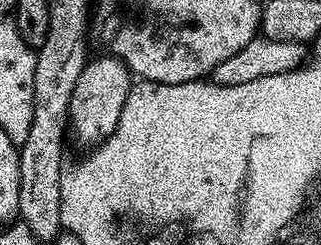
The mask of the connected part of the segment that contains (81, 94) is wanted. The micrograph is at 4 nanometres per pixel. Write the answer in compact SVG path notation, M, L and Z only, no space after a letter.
M109 56L101 57L91 57L87 61L84 72L80 72L80 80L76 80L76 89L72 91L70 101L69 129L73 137L75 134L86 148L93 148L114 135L132 85L130 70L121 60Z

